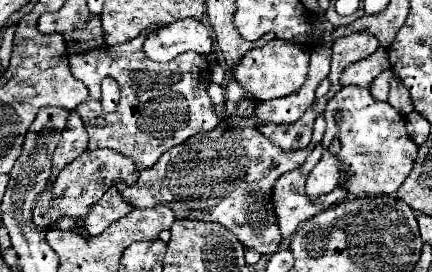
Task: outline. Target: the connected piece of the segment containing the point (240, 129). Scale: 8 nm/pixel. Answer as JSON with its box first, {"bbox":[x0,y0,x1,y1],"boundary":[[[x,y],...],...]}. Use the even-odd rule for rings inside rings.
{"bbox":[115,48,331,254],"boundary":[[[313,48],[311,50],[311,62],[309,62],[309,76],[307,76],[305,84],[297,92],[293,92],[293,96],[285,96],[285,98],[277,98],[277,100],[269,100],[269,102],[257,102],[255,110],[249,118],[245,118],[245,116],[223,118],[221,124],[217,124],[215,130],[199,132],[199,134],[191,136],[183,144],[173,146],[169,152],[165,152],[155,166],[151,166],[147,170],[141,170],[137,184],[131,184],[131,186],[115,184],[117,192],[121,192],[125,202],[129,202],[133,208],[151,208],[155,204],[167,204],[175,212],[177,220],[187,218],[187,220],[219,222],[225,228],[229,228],[241,240],[241,244],[245,244],[247,248],[253,248],[259,254],[277,252],[279,244],[281,244],[281,234],[279,234],[279,228],[277,228],[277,222],[275,222],[269,190],[281,174],[291,172],[305,162],[309,152],[321,142],[326,129],[326,122],[323,115],[320,115],[314,123],[311,144],[307,148],[297,151],[284,151],[277,146],[273,146],[270,140],[259,132],[259,126],[269,124],[269,122],[279,124],[279,122],[299,120],[303,116],[303,112],[309,110],[311,104],[315,102],[315,88],[319,86],[319,82],[329,76],[329,62],[331,62],[331,48],[329,50]]]}

